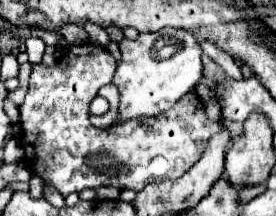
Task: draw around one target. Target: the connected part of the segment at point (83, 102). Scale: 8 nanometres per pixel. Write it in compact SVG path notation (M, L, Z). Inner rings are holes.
M100 44L70 46L54 66L44 66L44 64L32 66L28 94L20 108L20 122L24 124L26 164L28 168L36 168L36 174L42 180L52 182L52 186L62 196L68 196L72 192L82 192L86 188L98 188L98 186L114 186L118 190L128 188L128 190L140 192L150 182L178 179L190 169L190 166L198 162L200 154L206 148L208 138L212 138L222 130L220 122L208 120L204 112L204 104L196 96L196 92L186 94L184 98L180 98L180 102L176 102L172 110L154 118L128 120L110 130L100 130L92 126L88 120L90 102L94 100L94 96L102 86L112 82L114 70L116 70L114 56Z

